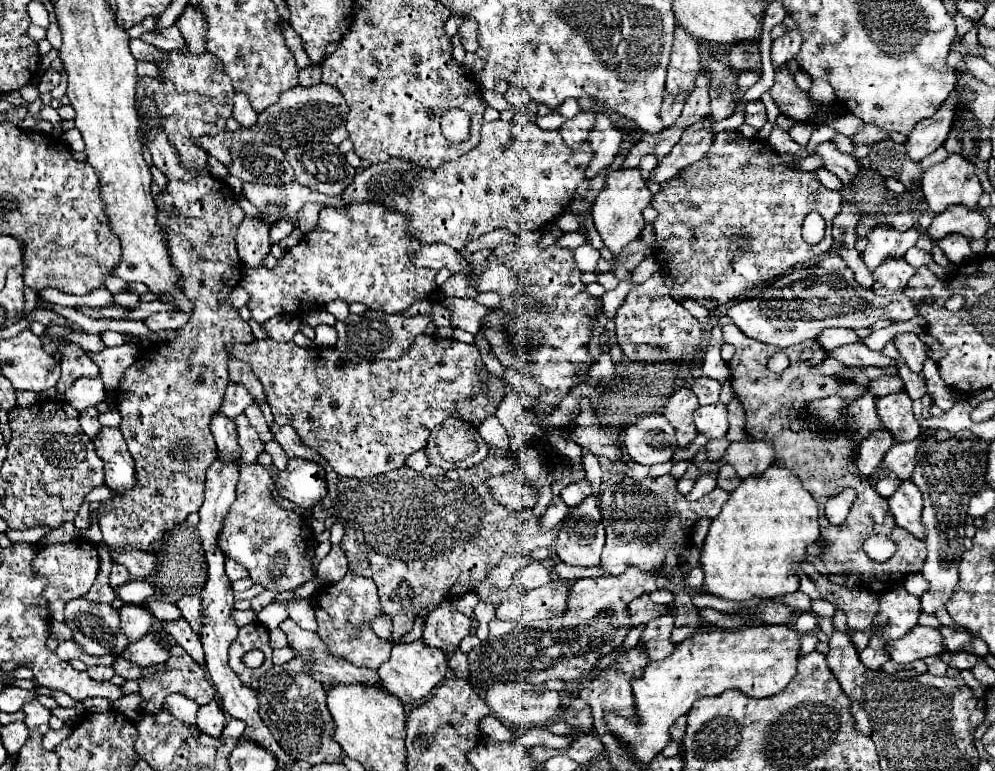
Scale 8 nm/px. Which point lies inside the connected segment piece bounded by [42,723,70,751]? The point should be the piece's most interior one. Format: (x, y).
(52, 738)

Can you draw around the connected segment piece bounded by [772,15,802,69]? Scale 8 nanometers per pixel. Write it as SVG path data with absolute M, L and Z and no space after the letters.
M788 15L784 19L784 25L788 27L788 33L780 39L774 39L774 43L772 43L772 65L774 65L774 69L780 69L788 61L792 61L798 55L800 45L802 45L800 31L796 29L796 23Z

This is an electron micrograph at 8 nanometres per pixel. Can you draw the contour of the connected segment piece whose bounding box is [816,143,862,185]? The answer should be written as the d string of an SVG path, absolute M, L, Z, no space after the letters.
M820 143L816 153L824 159L826 169L830 169L834 175L840 177L844 185L850 185L856 177L862 175L862 167L852 155L844 155L836 149L834 143Z

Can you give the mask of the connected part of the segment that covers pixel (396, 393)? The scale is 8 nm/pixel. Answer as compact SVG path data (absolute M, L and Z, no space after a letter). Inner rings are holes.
M420 335L416 337L416 343L412 343L412 349L410 353L406 353L404 357L396 359L396 361L372 361L372 363L352 363L348 359L344 359L344 353L336 351L334 347L312 347L312 349L304 349L304 347L298 347L296 343L280 343L280 341L274 341L274 339L266 339L266 341L252 341L248 345L226 345L226 353L230 355L230 359L240 359L240 361L246 361L254 375L258 377L258 381L264 385L264 393L266 393L266 399L268 399L268 405L272 409L272 415L274 415L274 421L278 425L290 425L298 437L304 441L304 445L316 449L334 469L336 475L340 477L356 477L356 479L362 479L362 477L374 477L374 475L380 475L380 473L388 473L388 471L394 471L394 469L402 469L406 467L406 457L412 455L414 451L420 451L426 447L428 443L428 437L430 437L430 431L444 423L448 417L460 417L462 421L468 421L472 427L480 427L480 423L490 417L490 415L496 415L498 411L498 405L500 401L498 399L490 399L486 397L486 383L480 379L480 371L484 373L486 371L486 365L480 357L480 351L476 345L468 345L468 343L460 343L456 339L442 339L440 335Z

